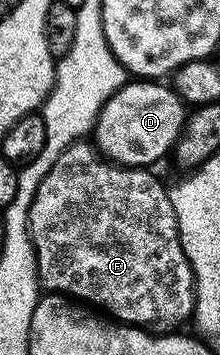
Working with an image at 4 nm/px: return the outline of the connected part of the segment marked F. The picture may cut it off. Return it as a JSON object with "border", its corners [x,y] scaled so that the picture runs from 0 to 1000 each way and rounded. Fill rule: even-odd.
{"border":[[[409,394],[336,397],[259,437],[259,459],[223,470],[223,493],[186,504],[132,583],[132,651],[168,724],[177,797],[218,828],[391,854],[568,915],[768,938],[873,901],[886,777],[823,696],[764,524],[741,524],[686,487],[700,485],[668,470],[586,476],[491,454]]]}

